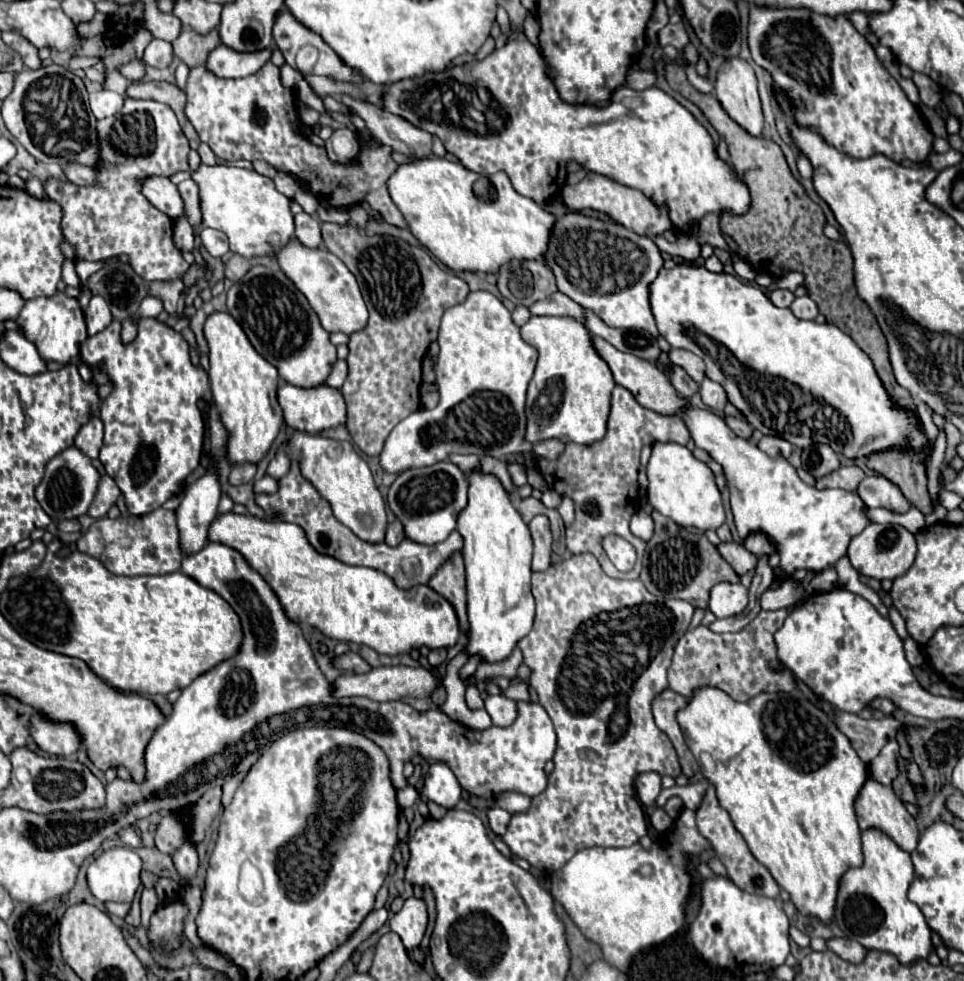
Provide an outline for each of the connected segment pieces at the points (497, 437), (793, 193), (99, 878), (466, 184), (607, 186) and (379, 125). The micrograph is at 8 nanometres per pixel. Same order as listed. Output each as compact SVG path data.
M473 291L469 295L469 299L465 299L465 303L457 305L457 307L451 307L449 311L445 311L443 319L441 319L441 327L439 327L439 357L437 357L437 365L435 365L435 373L437 373L437 387L439 387L439 405L435 409L419 409L417 413L411 413L407 419L403 419L389 435L389 439L385 441L385 447L379 455L381 459L381 467L389 473L403 473L407 471L409 467L427 467L427 465L433 465L437 461L445 461L449 455L453 453L459 453L459 455L479 455L479 457L485 457L485 455L491 455L495 459L505 459L509 455L523 455L523 453L531 453L533 445L525 439L525 433L527 433L527 415L525 415L525 401L527 401L527 385L533 377L533 371L535 371L535 363L537 363L537 349L531 347L529 343L525 343L519 335L519 327L513 323L511 319L511 313L505 309L505 305L491 293L487 291Z
M667 67L667 83L673 91L693 101L705 113L709 123L719 131L719 135L725 137L731 153L731 163L735 171L741 173L741 179L745 179L753 195L753 207L749 215L743 215L741 219L733 219L731 215L721 217L721 233L729 235L737 243L737 253L753 267L755 273L785 277L791 271L801 271L805 275L803 287L807 289L807 295L817 303L827 323L837 325L847 335L851 335L851 339L871 357L881 381L885 383L885 389L889 395L893 395L893 399L897 399L897 403L915 409L909 391L895 381L887 341L877 325L875 315L867 303L857 297L853 285L853 257L847 243L833 241L823 235L825 215L821 207L809 199L805 187L793 177L779 145L771 139L749 135L723 111L721 103L713 95L703 95L693 89L681 67Z
M113 847L97 857L87 869L91 893L107 901L131 903L141 885L141 857L127 847Z
M429 157L429 159L417 159L411 165L399 165L399 169L389 179L389 193L393 203L399 207L403 217L409 223L411 233L417 237L417 241L427 247L443 265L447 265L451 271L473 271L473 273L497 273L501 265L517 259L517 261L545 261L547 249L549 249L549 237L551 229L555 225L555 215L539 207L533 199L519 195L509 177L505 173L489 175L491 193L485 193L485 197L479 197L475 193L475 181L481 175L467 171L455 161L441 159L441 157Z
M587 173L587 177L583 181L579 181L577 185L565 185L561 191L561 199L571 211L583 211L583 209L601 211L609 219L613 219L615 223L635 231L637 235L653 237L653 235L661 235L667 229L675 228L667 217L667 211L663 207L657 207L655 203L651 203L641 191L623 187L623 185L615 183L613 179L597 175L597 173Z
M341 95L343 103L355 111L365 123L371 135L383 145L393 147L393 151L411 157L429 157L433 135L411 125L407 119L385 111L379 105L367 103L365 99L355 99L351 95Z

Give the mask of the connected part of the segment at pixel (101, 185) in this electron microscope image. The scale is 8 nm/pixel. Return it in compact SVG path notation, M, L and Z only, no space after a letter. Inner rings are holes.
M125 97L121 117L111 117L97 121L97 139L99 139L99 165L95 169L97 179L93 185L77 187L69 181L59 181L49 177L45 181L45 193L51 201L59 203L63 209L61 229L65 241L73 247L77 259L101 261L113 255L127 255L133 271L145 281L175 281L181 279L189 263L183 259L181 251L173 243L173 219L155 209L143 195L143 183L149 177L171 177L177 171L189 171L187 153L189 143L181 131L181 125L169 105L157 101L135 101Z

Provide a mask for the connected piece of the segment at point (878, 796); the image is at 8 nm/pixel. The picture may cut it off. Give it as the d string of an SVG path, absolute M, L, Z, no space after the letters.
M867 779L865 787L861 789L861 793L859 793L859 797L857 797L855 809L857 809L857 821L859 821L861 831L879 829L879 831L885 833L887 837L891 837L903 851L913 853L913 851L917 849L917 843L919 843L917 823L915 823L915 819L909 815L909 811L905 809L905 805L895 797L895 793L893 793L891 787L885 787L885 785L881 785L881 783L873 781L873 779Z

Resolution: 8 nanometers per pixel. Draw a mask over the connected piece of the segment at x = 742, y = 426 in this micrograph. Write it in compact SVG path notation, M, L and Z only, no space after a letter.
M725 417L725 423L729 429L733 429L739 437L743 439L749 439L751 437L751 425L745 421L745 419L737 419L737 417Z

